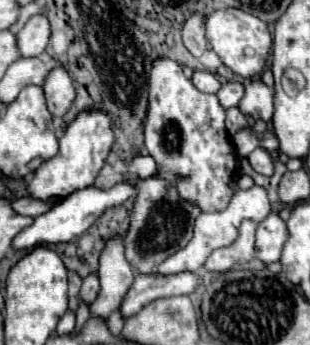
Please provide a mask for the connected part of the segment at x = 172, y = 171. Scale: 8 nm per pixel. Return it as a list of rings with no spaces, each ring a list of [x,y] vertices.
[[[157,58],[151,66],[145,148],[163,168],[157,176],[171,180],[183,200],[199,204],[203,212],[227,208],[233,196],[229,182],[237,176],[237,154],[225,130],[225,108],[219,104],[217,94],[199,92],[171,58]]]

